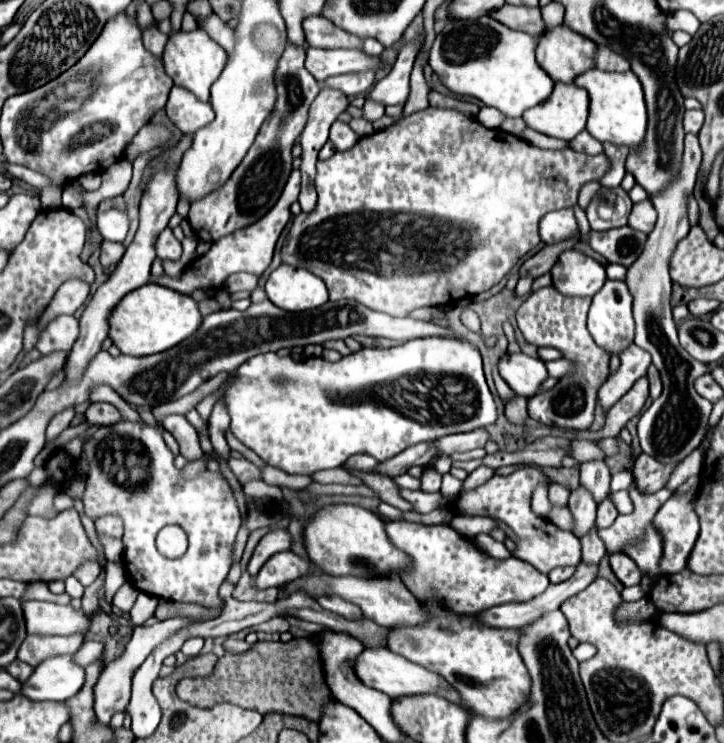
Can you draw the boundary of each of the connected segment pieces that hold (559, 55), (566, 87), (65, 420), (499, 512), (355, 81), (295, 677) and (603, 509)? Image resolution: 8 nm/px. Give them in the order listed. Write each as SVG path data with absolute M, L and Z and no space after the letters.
M563 24L551 28L549 32L545 32L545 36L537 38L537 62L541 64L541 68L545 68L545 72L549 72L555 82L573 82L579 74L593 68L595 50L597 46L593 44L593 40L583 38L581 34L573 32L571 28L565 28Z
M555 84L549 100L523 112L523 120L529 128L561 138L573 140L587 124L589 96L575 84Z
M67 408L65 412L59 412L57 416L53 416L53 420L47 426L47 440L53 440L55 436L59 436L59 432L63 432L69 426L73 416L75 416L73 408Z
M521 468L515 470L509 476L493 476L489 482L461 492L457 500L451 504L451 510L465 514L465 516L489 516L499 522L505 522L518 537L516 549L512 555L529 562L540 572L548 574L557 566L577 566L581 562L581 544L579 540L565 530L559 530L551 522L543 522L543 518L537 518L531 512L531 496L535 486L539 484L553 484L551 478L547 478L539 468Z
M355 72L355 74L343 74L333 76L323 82L327 88L337 88L345 92L347 96L357 96L363 92L369 92L369 88L375 84L375 72Z
M293 638L291 642L255 642L253 648L249 648L243 654L225 654L219 658L213 676L209 678L183 678L177 684L177 696L191 706L197 708L213 708L219 702L231 702L241 708L251 708L265 714L277 712L277 714L289 714L289 716L301 716L307 720L317 722L321 716L321 706L333 700L325 678L323 678L323 666L319 660L317 644L311 638Z
M605 498L605 500L599 504L599 508L597 508L597 528L609 528L609 526L615 522L617 514L619 514L619 512L615 510L613 502L611 502L609 498Z

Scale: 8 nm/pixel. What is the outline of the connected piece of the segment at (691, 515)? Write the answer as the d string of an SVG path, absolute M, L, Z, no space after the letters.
M695 490L685 496L671 496L653 518L653 524L661 528L661 538L665 540L665 552L661 556L663 574L681 572L697 542L699 518L693 510L693 502Z

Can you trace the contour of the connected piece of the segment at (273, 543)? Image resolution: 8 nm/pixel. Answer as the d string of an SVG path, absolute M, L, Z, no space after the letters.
M281 528L271 530L271 532L265 534L265 536L259 540L259 544L257 544L257 548L255 548L253 556L251 556L251 562L249 562L249 566L247 566L249 574L255 576L255 574L261 570L261 566L263 566L273 554L291 550L291 546L293 546L293 540L291 540L289 530L281 530Z

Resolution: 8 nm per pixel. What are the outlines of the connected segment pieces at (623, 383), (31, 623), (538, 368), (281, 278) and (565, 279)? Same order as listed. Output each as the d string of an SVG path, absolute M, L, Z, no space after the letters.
M631 344L631 348L625 348L625 352L621 352L619 360L621 360L621 364L619 364L617 372L613 372L603 382L603 386L599 388L599 394L597 394L603 414L607 414L611 410L611 406L635 384L635 380L639 380L641 376L647 374L647 368L651 364L649 352L639 348L637 344Z
M27 600L21 604L25 612L27 634L37 636L67 636L75 632L87 634L89 620L83 610L75 610L73 606L59 606L53 602L37 602Z
M503 352L499 356L499 374L517 396L533 396L539 392L541 382L547 378L547 368L539 358L531 358L523 352Z
M281 264L271 272L265 282L265 292L275 306L289 312L313 310L329 300L321 278L313 276L309 270L293 268L289 264Z
M565 250L551 268L553 286L569 296L595 296L605 284L605 268L591 256Z

